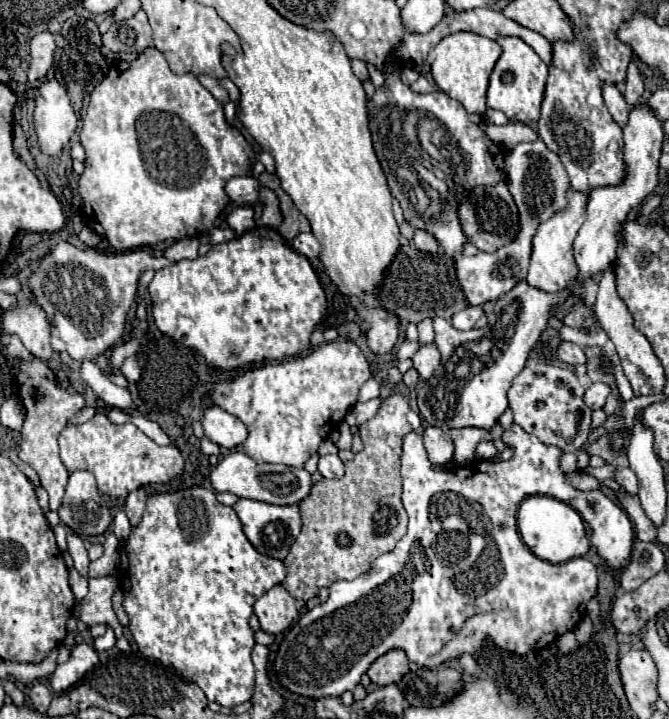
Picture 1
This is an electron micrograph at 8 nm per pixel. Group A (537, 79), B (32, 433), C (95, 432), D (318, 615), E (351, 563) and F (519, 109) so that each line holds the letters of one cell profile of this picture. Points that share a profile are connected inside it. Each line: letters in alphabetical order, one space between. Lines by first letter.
A F
B
C
D
E

